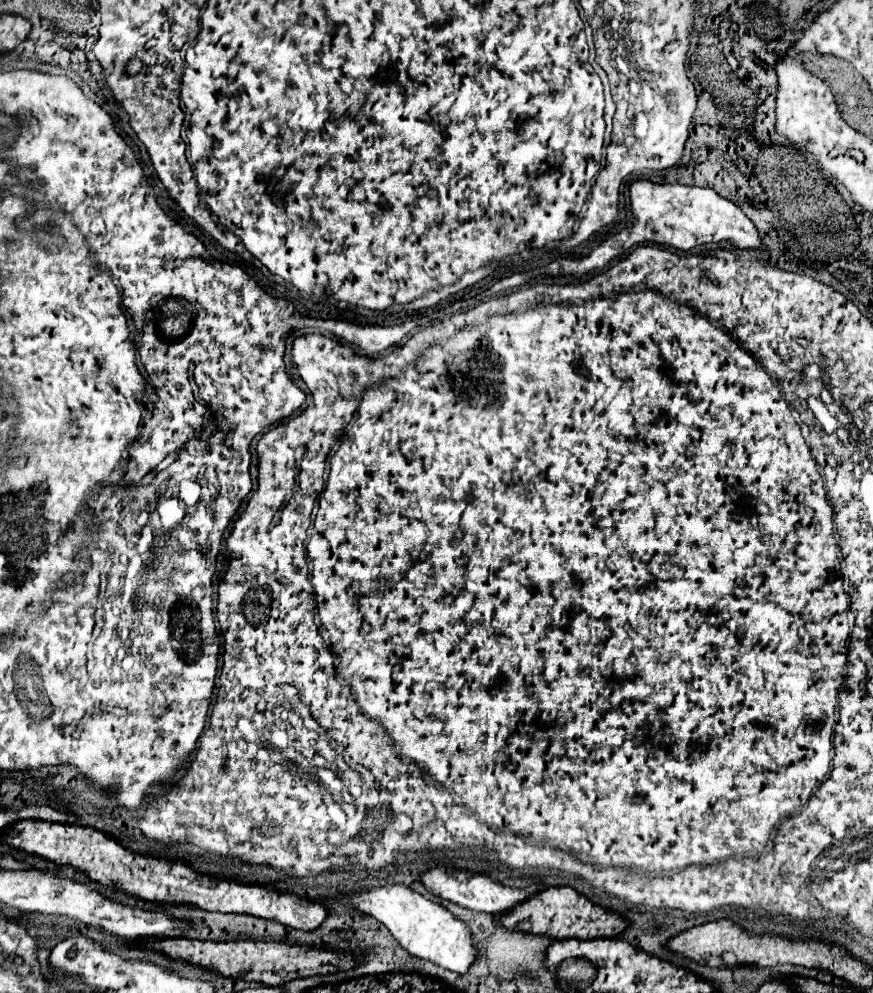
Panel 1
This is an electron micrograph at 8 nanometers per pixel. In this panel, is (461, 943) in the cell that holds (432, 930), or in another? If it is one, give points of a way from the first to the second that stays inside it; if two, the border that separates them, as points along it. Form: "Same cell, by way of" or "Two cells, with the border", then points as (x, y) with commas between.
Same cell, by way of (447, 937)

